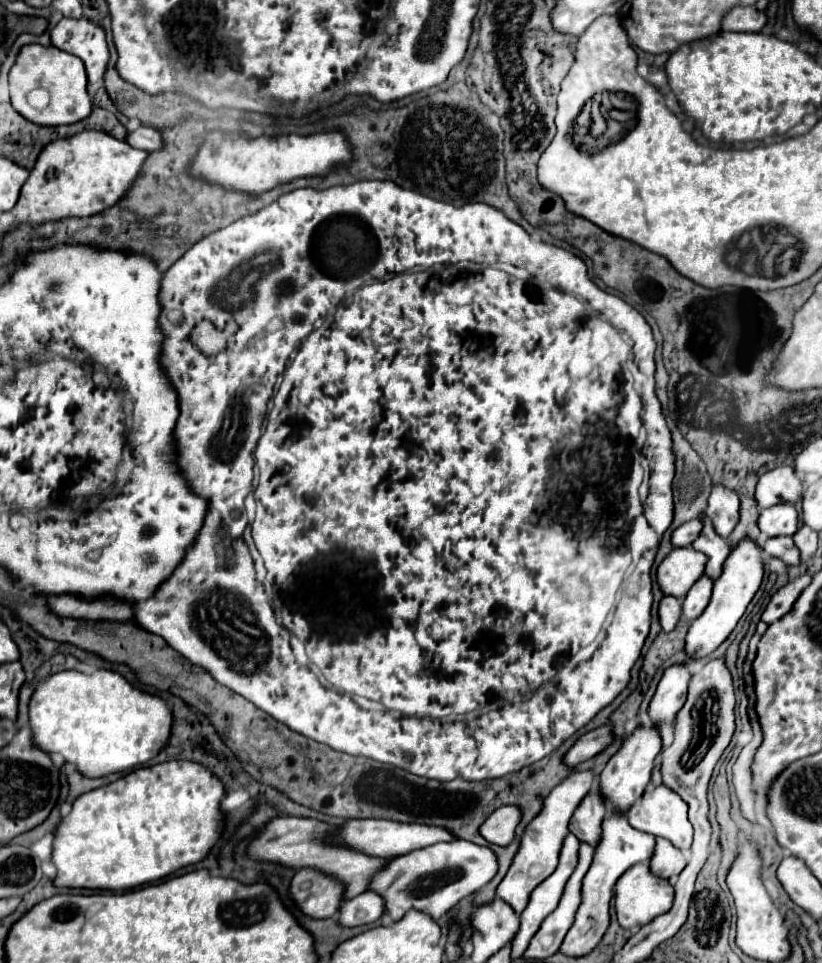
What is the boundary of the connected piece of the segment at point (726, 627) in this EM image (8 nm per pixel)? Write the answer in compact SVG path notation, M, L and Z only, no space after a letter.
M742 540L730 552L730 558L724 562L722 576L714 582L710 604L706 606L702 616L698 616L698 620L690 624L690 630L686 636L686 656L694 660L710 656L730 636L730 632L736 628L738 620L742 618L746 606L750 604L756 590L760 588L762 574L764 570L762 570L762 560L760 560L760 548L752 540Z

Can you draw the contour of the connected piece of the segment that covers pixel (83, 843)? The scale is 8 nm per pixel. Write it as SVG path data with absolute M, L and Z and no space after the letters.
M164 762L164 764L156 764L156 766L148 766L148 768L138 768L126 776L122 776L120 780L90 790L86 794L82 794L76 802L72 812L60 822L60 826L56 828L56 840L54 840L54 848L52 848L52 862L58 870L54 884L62 886L62 888L100 888L100 890L130 890L142 884L150 884L156 880L162 880L166 876L170 876L172 872L196 864L200 860L204 860L208 856L208 852L212 850L212 846L216 844L216 840L222 836L224 832L224 820L226 814L220 808L220 800L226 794L226 788L222 784L222 780L218 776L214 776L214 772L210 772L206 766L202 764L194 764L194 762Z

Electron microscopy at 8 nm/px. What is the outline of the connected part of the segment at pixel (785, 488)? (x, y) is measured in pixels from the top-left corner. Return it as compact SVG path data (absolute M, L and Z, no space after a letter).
M778 466L772 472L766 472L760 476L756 486L756 500L760 508L770 508L782 502L794 504L798 498L802 498L804 486L796 478L792 466Z

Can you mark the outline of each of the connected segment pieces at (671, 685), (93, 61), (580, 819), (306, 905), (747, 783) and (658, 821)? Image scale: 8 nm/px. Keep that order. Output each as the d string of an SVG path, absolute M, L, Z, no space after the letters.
M684 664L672 666L664 672L648 708L648 716L656 728L662 728L662 724L666 722L674 722L678 710L686 700L688 682L690 682L690 672Z
M64 18L52 30L52 44L68 54L78 56L84 62L90 84L102 80L108 64L108 44L104 30L98 24L86 18Z
M594 790L576 808L576 812L574 812L572 820L570 820L570 832L580 842L586 842L592 848L596 848L600 838L602 838L602 820L604 820L604 816L606 816L604 800Z
M300 868L292 880L290 894L304 914L312 918L332 918L342 906L342 884L322 876L322 872L310 872Z
M754 704L748 706L748 716L754 728L754 738L748 746L744 746L744 750L740 752L736 764L732 766L734 770L734 790L736 796L740 800L742 806L742 814L748 820L756 820L756 796L754 796L754 780L752 780L752 772L750 772L750 764L754 760L754 752L760 748L762 744L762 726L758 724L758 716L754 712Z
M662 784L658 788L646 790L644 796L630 808L630 812L626 814L626 818L632 824L632 828L642 830L642 832L648 832L648 834L652 834L656 838L666 838L678 850L684 850L686 852L686 850L690 850L690 844L692 844L692 824L688 822L686 812L688 812L686 802L676 792L672 792L670 788L666 788Z

